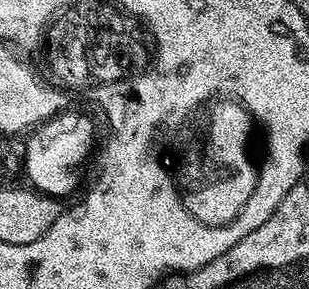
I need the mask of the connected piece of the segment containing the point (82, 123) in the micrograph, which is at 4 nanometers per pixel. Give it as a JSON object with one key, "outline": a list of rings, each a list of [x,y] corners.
{"outline":[[[70,109],[57,113],[35,127],[25,141],[24,174],[27,173],[31,181],[30,186],[40,194],[63,199],[65,195],[71,194],[79,183],[77,167],[88,157],[93,141],[95,139],[95,125],[92,119],[77,111]]]}

